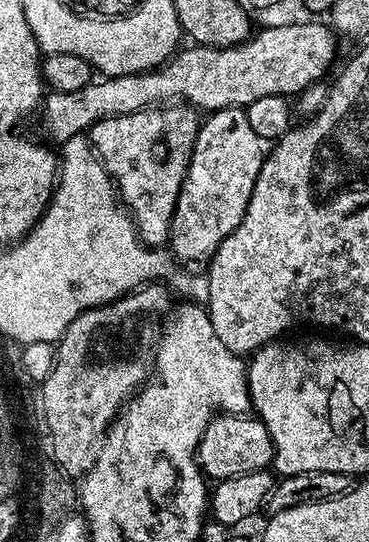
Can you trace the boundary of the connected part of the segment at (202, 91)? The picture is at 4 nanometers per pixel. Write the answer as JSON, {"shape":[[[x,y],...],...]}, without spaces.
{"shape":[[[323,20],[307,21],[311,22],[291,22],[288,26],[271,26],[268,30],[263,30],[260,34],[258,31],[246,42],[239,42],[235,46],[191,44],[188,45],[188,50],[180,49],[172,54],[162,66],[154,70],[144,70],[142,74],[92,80],[89,84],[85,84],[85,88],[77,88],[77,92],[68,94],[65,92],[48,93],[45,98],[47,111],[43,114],[43,126],[47,129],[48,140],[46,141],[62,144],[68,142],[73,136],[90,131],[91,127],[102,118],[116,118],[132,114],[137,110],[155,108],[160,104],[186,104],[195,107],[200,112],[214,112],[224,110],[227,106],[246,108],[263,96],[298,96],[305,88],[322,83],[327,69],[335,62],[337,35],[334,29]]]}

